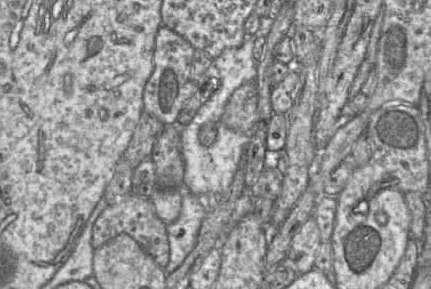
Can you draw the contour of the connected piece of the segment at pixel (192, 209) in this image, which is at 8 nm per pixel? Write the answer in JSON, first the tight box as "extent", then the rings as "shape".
{"extent":[165,188,208,271],"shape":[[[183,188],[183,199],[180,214],[166,231],[170,257],[165,271],[175,271],[194,248],[203,219],[208,213],[202,199]]]}

